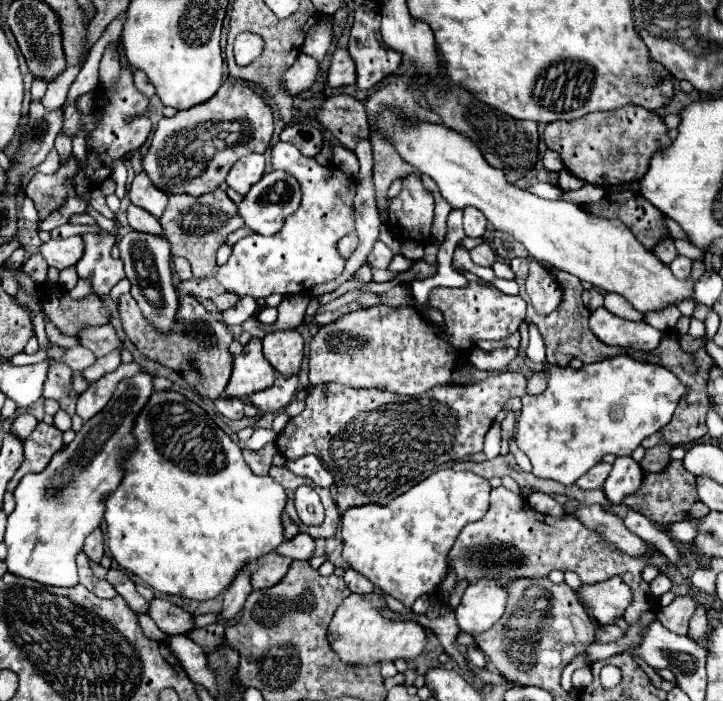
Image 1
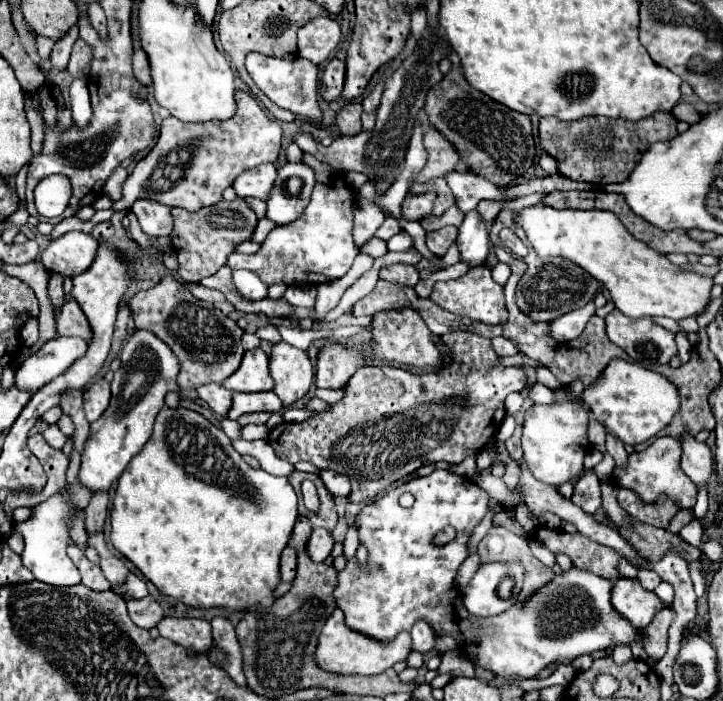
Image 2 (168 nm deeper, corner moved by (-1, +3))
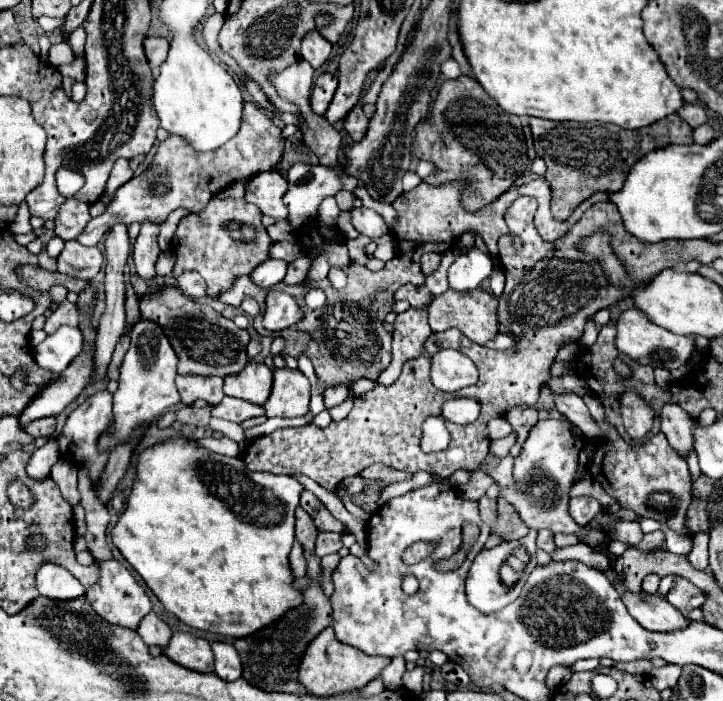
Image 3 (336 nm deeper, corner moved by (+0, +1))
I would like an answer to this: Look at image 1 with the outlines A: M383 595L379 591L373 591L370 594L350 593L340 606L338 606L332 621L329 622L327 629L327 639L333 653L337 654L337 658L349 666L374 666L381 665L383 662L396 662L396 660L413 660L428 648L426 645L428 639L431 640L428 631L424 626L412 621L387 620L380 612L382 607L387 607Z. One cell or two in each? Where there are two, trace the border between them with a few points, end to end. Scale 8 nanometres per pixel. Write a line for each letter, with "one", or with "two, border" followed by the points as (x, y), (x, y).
A: one

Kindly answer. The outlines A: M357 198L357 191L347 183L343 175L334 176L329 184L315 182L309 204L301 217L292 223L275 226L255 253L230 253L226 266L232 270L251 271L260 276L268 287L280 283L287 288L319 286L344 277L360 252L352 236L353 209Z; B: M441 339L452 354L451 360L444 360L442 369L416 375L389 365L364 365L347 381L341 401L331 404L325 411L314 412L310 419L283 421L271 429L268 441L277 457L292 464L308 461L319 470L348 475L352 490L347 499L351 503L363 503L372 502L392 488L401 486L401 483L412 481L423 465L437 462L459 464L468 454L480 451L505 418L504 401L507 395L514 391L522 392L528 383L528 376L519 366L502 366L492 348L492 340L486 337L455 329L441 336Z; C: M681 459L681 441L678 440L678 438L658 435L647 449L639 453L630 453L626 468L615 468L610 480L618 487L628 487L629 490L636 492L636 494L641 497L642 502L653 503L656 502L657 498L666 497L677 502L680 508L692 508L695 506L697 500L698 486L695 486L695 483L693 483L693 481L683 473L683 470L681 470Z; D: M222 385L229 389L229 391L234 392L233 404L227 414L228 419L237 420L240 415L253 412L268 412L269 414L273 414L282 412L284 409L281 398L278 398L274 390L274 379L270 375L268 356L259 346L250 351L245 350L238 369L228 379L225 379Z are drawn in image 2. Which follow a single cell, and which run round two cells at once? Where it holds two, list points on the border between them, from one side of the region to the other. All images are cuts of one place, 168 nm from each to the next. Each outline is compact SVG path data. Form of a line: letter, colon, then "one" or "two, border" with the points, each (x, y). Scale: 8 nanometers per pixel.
A: one
B: one
C: one
D: two, border (273, 390), (253, 392), (234, 392)

